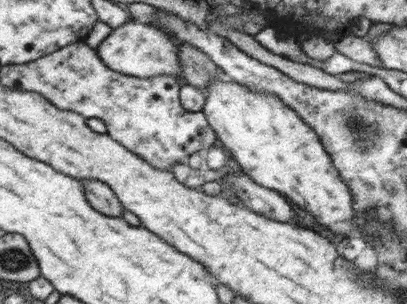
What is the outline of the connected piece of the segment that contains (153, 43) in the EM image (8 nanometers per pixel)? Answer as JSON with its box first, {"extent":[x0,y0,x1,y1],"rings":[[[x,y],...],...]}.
{"extent":[96,19,182,78],"rings":[[[131,19],[121,28],[112,29],[107,40],[103,40],[103,44],[96,52],[99,59],[103,61],[103,65],[123,75],[138,78],[182,76],[179,62],[177,62],[177,48],[163,32],[157,30],[157,27],[149,26],[148,21],[141,23]]]}

